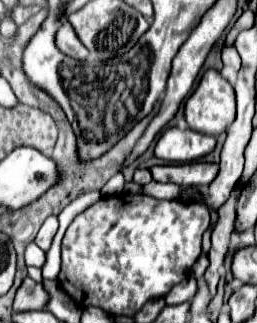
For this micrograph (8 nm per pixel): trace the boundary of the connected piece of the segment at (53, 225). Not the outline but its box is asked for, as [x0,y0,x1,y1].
[34,216,58,250]

